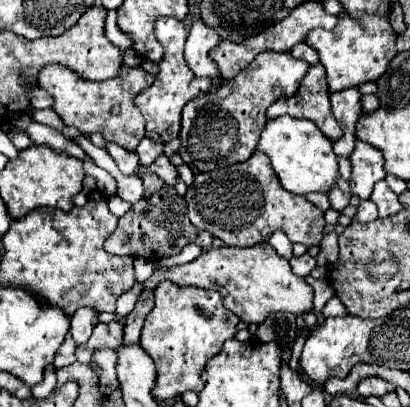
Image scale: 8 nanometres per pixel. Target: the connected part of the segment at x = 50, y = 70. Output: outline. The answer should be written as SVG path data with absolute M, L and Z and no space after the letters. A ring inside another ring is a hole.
M59 64L43 66L37 76L37 84L53 96L55 100L53 110L57 112L57 116L63 120L65 126L73 126L85 136L101 132L109 142L115 142L127 150L135 150L141 138L145 136L145 118L133 100L143 88L151 86L153 80L155 76L151 76L143 68L129 68L129 66L121 66L115 78L103 82L89 82L81 78L77 72ZM113 106L121 108L117 116L111 114Z

